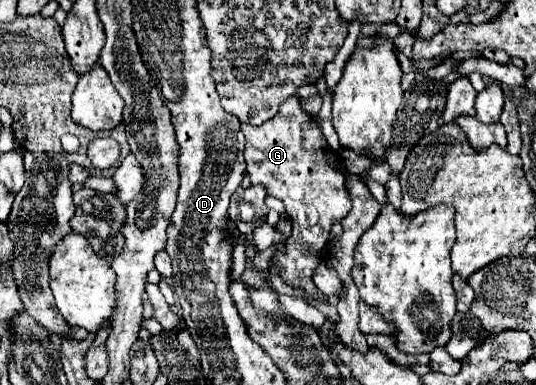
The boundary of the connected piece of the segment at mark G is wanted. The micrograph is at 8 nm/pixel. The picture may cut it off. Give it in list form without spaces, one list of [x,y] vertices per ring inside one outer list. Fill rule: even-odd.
[[[288,97],[282,103],[280,111],[272,119],[264,121],[264,125],[256,127],[244,123],[242,133],[246,137],[246,171],[252,183],[262,183],[268,195],[278,197],[286,205],[286,213],[292,223],[292,235],[286,245],[288,249],[274,253],[270,261],[270,271],[278,273],[292,289],[302,289],[304,297],[278,295],[278,301],[282,309],[294,319],[320,329],[320,325],[324,325],[326,321],[326,315],[318,313],[316,309],[306,313],[306,299],[312,297],[322,303],[328,301],[328,297],[316,289],[312,277],[318,263],[327,258],[322,255],[327,249],[330,227],[336,221],[342,221],[344,215],[348,215],[348,211],[352,209],[352,199],[344,187],[344,173],[342,169],[330,165],[330,161],[326,159],[324,149],[328,147],[328,143],[322,135],[322,129],[318,127],[316,119],[298,105],[296,97]],[[320,231],[326,231],[324,239],[320,239]]]

